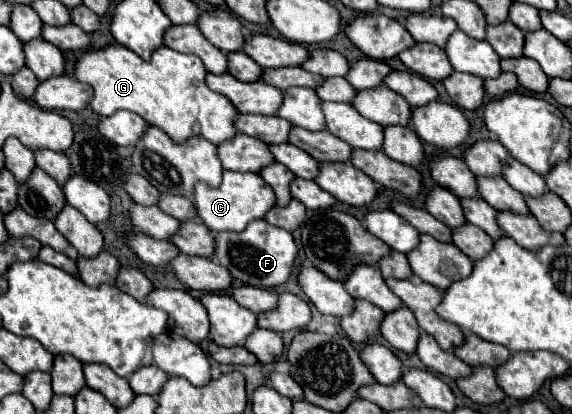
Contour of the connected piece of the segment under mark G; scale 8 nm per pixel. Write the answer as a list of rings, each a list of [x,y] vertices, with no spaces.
[[[120,43],[106,45],[102,49],[84,51],[74,65],[74,79],[94,89],[90,107],[98,115],[112,115],[126,109],[138,113],[150,125],[166,131],[176,143],[184,143],[188,137],[204,137],[218,145],[230,139],[234,129],[234,105],[224,95],[206,87],[206,69],[196,55],[180,53],[168,47],[158,47],[148,61]]]

